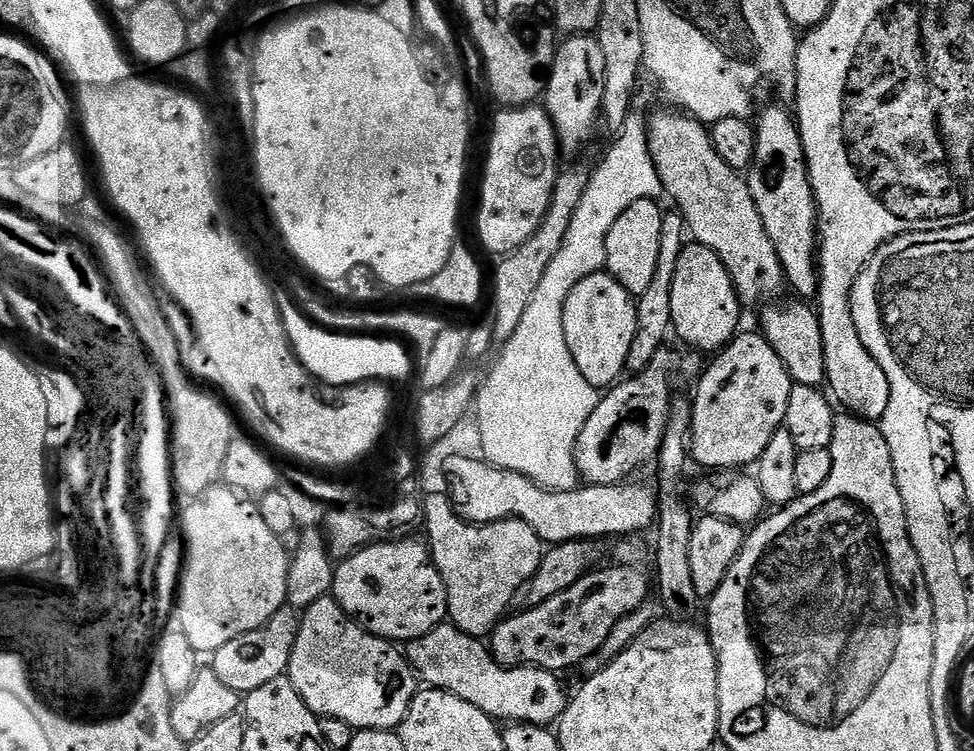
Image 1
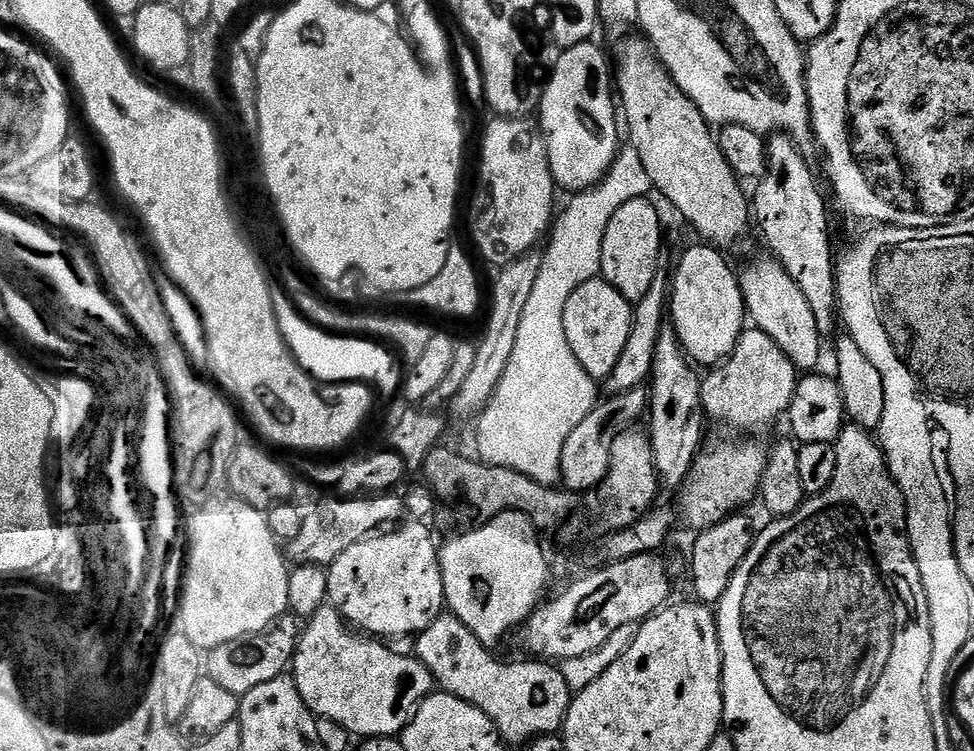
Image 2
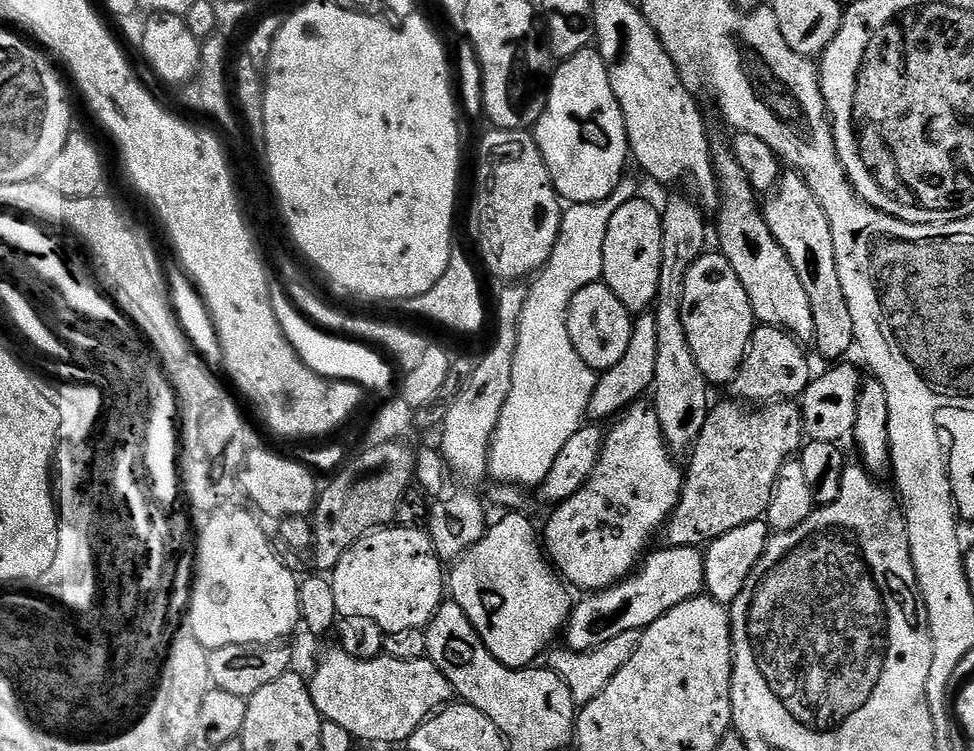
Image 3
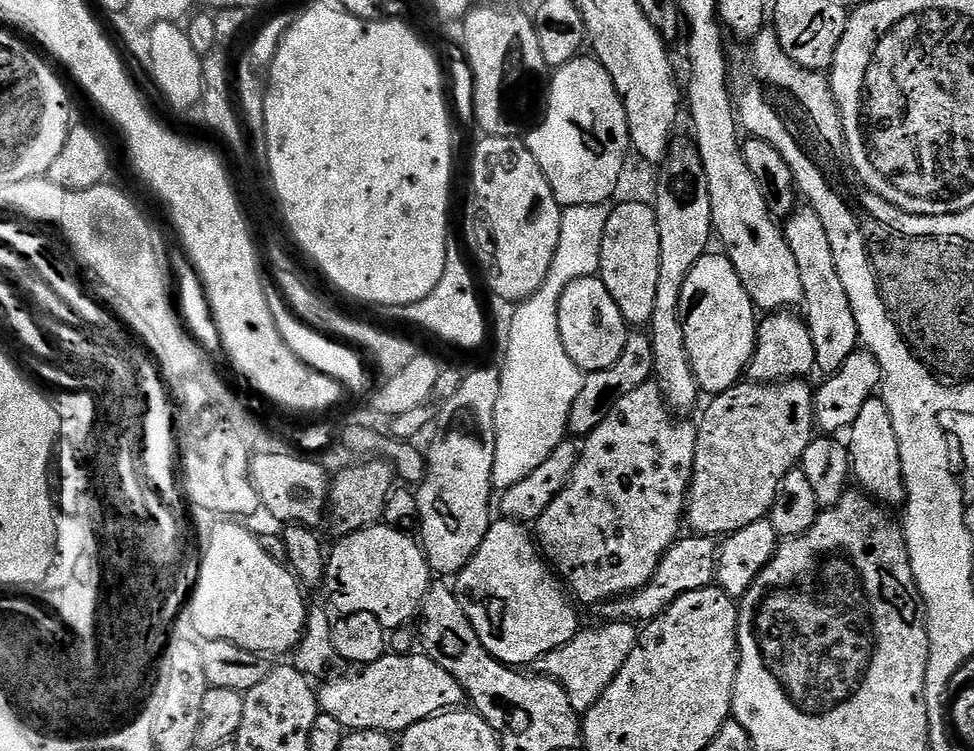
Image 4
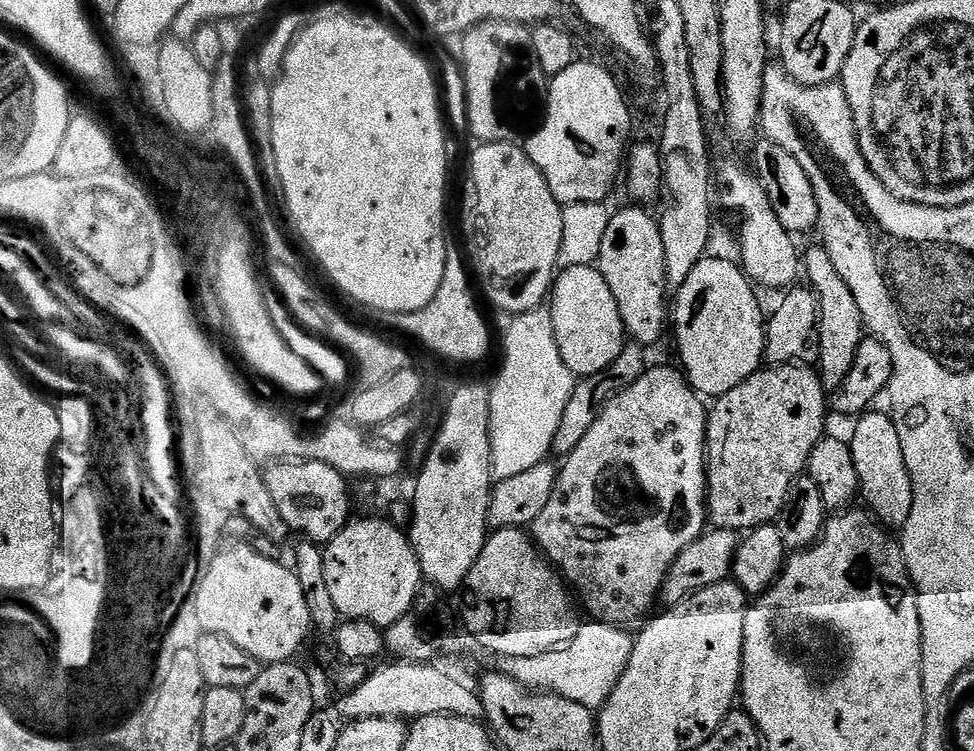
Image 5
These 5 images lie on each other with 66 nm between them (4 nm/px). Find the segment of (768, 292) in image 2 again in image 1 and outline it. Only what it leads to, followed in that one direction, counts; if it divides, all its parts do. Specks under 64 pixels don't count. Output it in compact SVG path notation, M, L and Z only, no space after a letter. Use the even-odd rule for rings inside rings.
M772 302L763 309L765 312L762 334L770 342L770 346L774 346L774 354L782 358L786 370L792 376L793 384L823 389L828 378L828 371L822 342L822 326L817 309L813 305L811 308L808 305L811 303L808 302L780 303L784 302Z

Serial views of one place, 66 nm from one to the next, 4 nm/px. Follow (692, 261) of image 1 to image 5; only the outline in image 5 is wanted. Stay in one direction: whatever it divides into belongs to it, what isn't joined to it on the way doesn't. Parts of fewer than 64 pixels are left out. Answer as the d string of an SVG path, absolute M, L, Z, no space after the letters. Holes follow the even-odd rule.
M705 258L690 270L690 278L675 293L676 300L676 352L680 355L679 367L689 386L701 397L719 398L725 396L734 386L742 386L746 378L760 371L764 360L764 334L766 331L765 313L760 313L756 301L757 289L744 275L739 263L728 260Z

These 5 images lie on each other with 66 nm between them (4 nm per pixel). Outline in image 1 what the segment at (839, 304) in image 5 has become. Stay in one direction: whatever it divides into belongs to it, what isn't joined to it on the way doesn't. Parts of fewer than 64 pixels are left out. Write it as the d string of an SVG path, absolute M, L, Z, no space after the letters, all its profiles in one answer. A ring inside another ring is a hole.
M764 108L758 116L759 112L754 120L754 158L752 167L746 173L748 189L754 198L754 206L758 206L762 226L766 226L766 234L770 234L770 242L774 242L774 250L778 250L787 287L800 295L797 297L812 298L817 295L820 286L818 217L800 125L789 109L787 112L784 108Z

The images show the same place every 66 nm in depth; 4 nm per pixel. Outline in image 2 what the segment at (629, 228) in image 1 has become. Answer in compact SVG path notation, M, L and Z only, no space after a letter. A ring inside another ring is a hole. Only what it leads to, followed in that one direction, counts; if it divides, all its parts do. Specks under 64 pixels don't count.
M634 198L626 202L626 206L619 208L614 213L614 218L610 218L610 226L606 226L606 238L602 238L600 276L610 286L614 286L614 290L618 290L618 294L622 294L622 298L626 298L633 306L642 298L646 298L656 273L662 268L660 251L664 248L664 228L660 225L659 210L650 201L648 198Z

